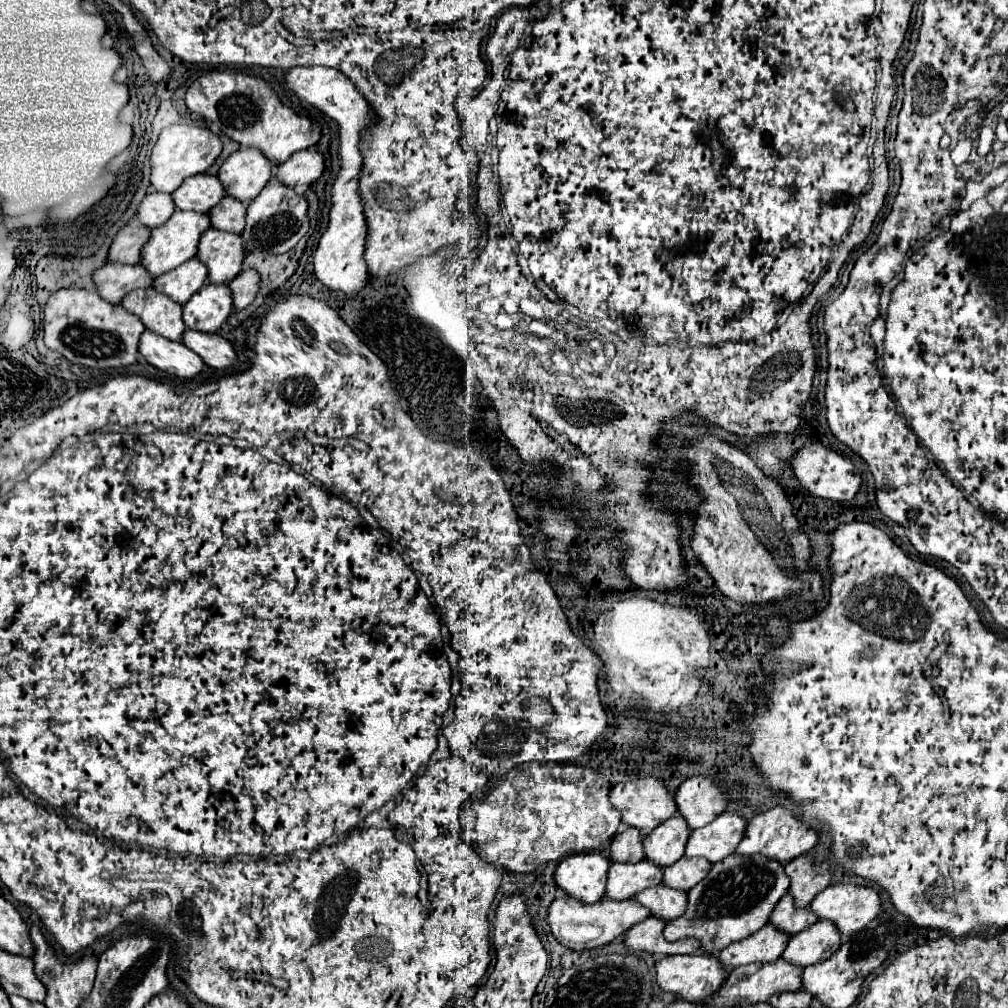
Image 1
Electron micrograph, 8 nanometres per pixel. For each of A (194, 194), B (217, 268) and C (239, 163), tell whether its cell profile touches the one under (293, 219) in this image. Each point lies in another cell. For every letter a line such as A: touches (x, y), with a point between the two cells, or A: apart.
A: apart
B: touches (243, 243)
C: touches (260, 191)

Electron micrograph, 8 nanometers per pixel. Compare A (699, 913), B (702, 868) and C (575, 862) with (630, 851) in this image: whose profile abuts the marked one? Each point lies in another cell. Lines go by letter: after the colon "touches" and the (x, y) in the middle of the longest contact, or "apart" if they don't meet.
A: apart
B: apart
C: touches (609, 856)

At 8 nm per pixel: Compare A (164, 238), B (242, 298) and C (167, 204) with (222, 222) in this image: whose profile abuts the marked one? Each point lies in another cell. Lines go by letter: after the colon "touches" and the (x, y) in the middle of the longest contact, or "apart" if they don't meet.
A: touches (210, 219)
B: apart
C: apart

